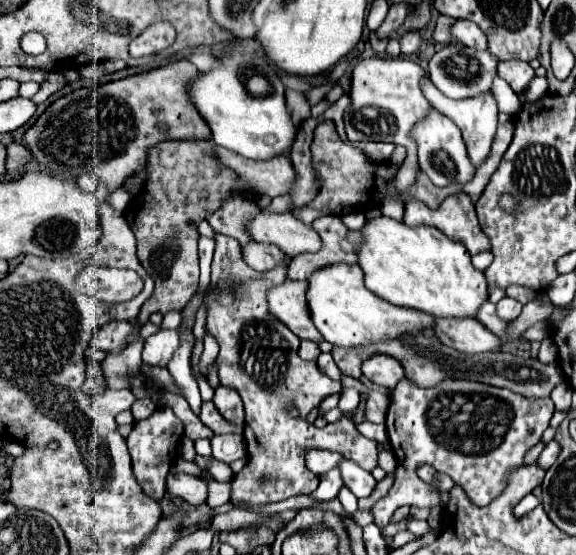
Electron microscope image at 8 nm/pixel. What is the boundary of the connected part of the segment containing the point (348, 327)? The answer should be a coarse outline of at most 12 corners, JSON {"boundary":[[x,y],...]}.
{"boundary":[[357,264],[307,278],[327,342],[353,348],[433,332],[433,316],[393,306]]}

